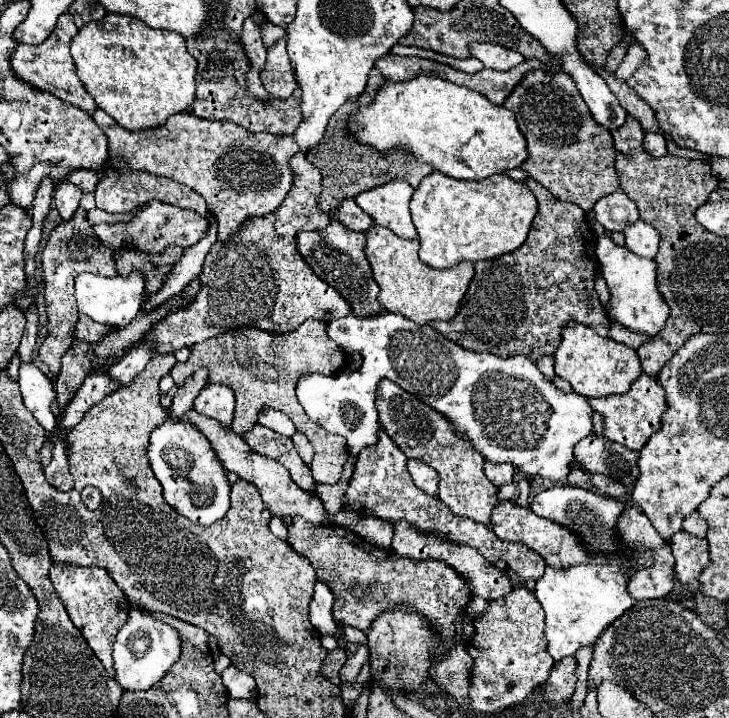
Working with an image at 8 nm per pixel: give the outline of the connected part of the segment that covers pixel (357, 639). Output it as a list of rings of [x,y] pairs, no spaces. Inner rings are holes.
[[[345,627],[343,633],[345,633],[345,639],[347,639],[347,641],[357,643],[357,645],[367,645],[367,635],[365,635],[363,631],[353,629],[353,627]]]

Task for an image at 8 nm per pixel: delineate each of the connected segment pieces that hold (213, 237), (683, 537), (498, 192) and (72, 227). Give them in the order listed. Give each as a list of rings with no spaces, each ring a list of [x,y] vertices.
[[[213,221],[209,225],[209,231],[205,233],[205,237],[195,245],[195,247],[189,247],[185,249],[181,261],[173,267],[173,273],[165,279],[165,285],[163,289],[157,293],[157,295],[151,295],[149,297],[149,303],[145,305],[145,313],[149,313],[149,309],[155,309],[161,301],[169,299],[171,295],[179,293],[195,275],[201,273],[203,269],[203,261],[205,261],[205,255],[209,253],[211,245],[217,241],[217,223]]]
[[[679,531],[669,539],[669,545],[675,557],[675,579],[683,589],[697,593],[701,587],[699,575],[711,563],[707,537],[695,537],[687,531]]]
[[[433,171],[411,199],[411,217],[421,241],[419,259],[433,269],[449,269],[461,261],[493,259],[515,251],[525,243],[535,215],[535,195],[505,173],[495,173],[483,181],[459,181]]]
[[[77,209],[69,221],[63,221],[59,227],[51,231],[51,237],[43,249],[43,285],[45,285],[45,303],[47,303],[47,337],[39,347],[39,359],[45,363],[49,375],[57,377],[61,369],[61,357],[67,347],[73,343],[75,325],[79,319],[75,295],[73,295],[73,279],[87,271],[87,273],[101,273],[105,277],[115,277],[117,265],[113,253],[97,239],[93,227],[87,223],[85,209]]]

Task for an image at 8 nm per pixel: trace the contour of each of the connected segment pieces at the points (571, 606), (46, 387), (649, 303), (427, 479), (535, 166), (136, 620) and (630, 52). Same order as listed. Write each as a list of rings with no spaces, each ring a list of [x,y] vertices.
[[[553,485],[545,491],[539,491],[529,507],[539,517],[547,517],[579,533],[587,549],[593,553],[589,565],[573,565],[569,569],[547,567],[545,575],[535,585],[535,597],[545,611],[547,653],[555,663],[559,663],[561,659],[575,655],[581,647],[595,645],[603,629],[635,603],[635,599],[625,591],[629,581],[627,569],[619,567],[615,555],[619,553],[615,541],[615,519],[625,505],[615,499],[605,499],[583,487]]]
[[[13,355],[11,363],[7,365],[7,373],[13,379],[17,379],[17,369],[19,369],[19,385],[25,407],[45,429],[53,429],[55,415],[51,411],[51,405],[57,401],[57,391],[53,381],[37,365],[21,363],[19,355]]]
[[[601,235],[597,239],[595,253],[601,261],[601,271],[603,271],[603,277],[607,281],[609,293],[611,293],[609,317],[633,331],[645,331],[649,335],[655,335],[657,331],[661,331],[661,327],[665,325],[665,321],[669,317],[669,305],[665,305],[665,299],[661,297],[661,293],[657,289],[655,261],[633,255],[625,247],[615,245],[613,239],[605,237],[605,235]]]
[[[409,459],[407,461],[409,473],[413,483],[425,491],[427,495],[437,495],[437,487],[439,487],[439,475],[433,467],[429,467],[427,463],[423,463],[421,459]]]
[[[531,69],[503,105],[515,113],[519,129],[527,139],[529,157],[521,169],[557,195],[557,199],[591,211],[601,197],[619,191],[613,137],[593,121],[573,79],[565,71]]]
[[[131,609],[127,623],[119,629],[117,641],[113,645],[113,659],[115,659],[115,679],[123,689],[143,691],[153,687],[181,657],[181,637],[171,625],[155,619],[153,615],[145,613],[143,609]]]
[[[633,41],[633,43],[629,45],[629,49],[627,49],[627,55],[625,55],[623,63],[621,63],[621,65],[617,67],[617,71],[615,71],[617,79],[627,81],[627,79],[637,71],[637,67],[641,67],[645,61],[647,61],[645,47],[643,47],[641,43],[635,43],[635,41]]]

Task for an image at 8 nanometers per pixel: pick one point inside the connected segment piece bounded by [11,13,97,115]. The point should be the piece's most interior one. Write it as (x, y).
(48, 66)

